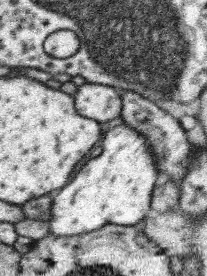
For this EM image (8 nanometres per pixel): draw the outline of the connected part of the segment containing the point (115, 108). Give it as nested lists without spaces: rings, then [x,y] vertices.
[[[85,82],[72,96],[75,111],[83,117],[105,123],[120,116],[121,101],[115,88]]]

